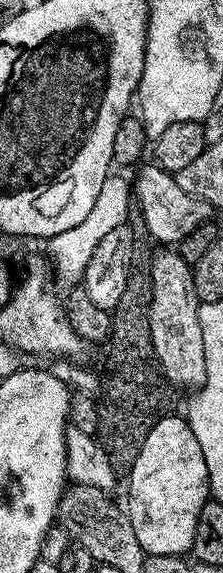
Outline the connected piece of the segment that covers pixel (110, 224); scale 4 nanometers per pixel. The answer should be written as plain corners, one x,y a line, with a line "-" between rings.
115,174
108,175
86,220
83,220
82,224
76,225
75,228
57,233
56,236
48,239
47,246
51,248
48,257
51,259
54,283
58,289
67,292
78,287
84,281
85,268
90,263
91,252
98,247
99,241
103,240
103,237
107,236
112,229
126,223
130,207
130,183
128,186
123,177
115,176

